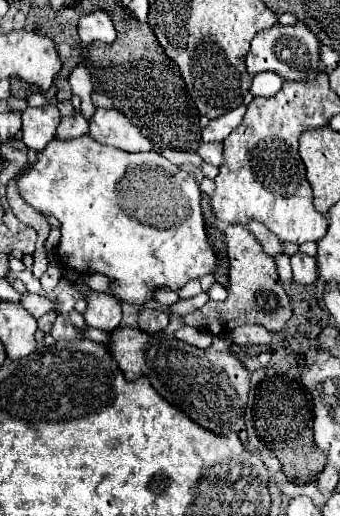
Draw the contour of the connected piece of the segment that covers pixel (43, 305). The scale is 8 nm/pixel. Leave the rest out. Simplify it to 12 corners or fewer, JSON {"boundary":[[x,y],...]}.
{"boundary":[[25,293],[23,305],[35,319],[55,311],[47,297]]}

